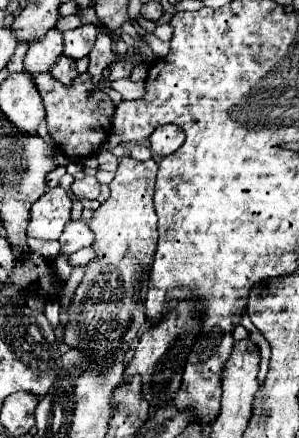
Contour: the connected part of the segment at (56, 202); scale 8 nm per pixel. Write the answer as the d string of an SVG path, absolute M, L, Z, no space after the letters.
M57 185L49 189L43 197L35 201L31 207L31 221L27 227L27 235L35 239L59 239L65 225L71 219L71 199L65 189Z

